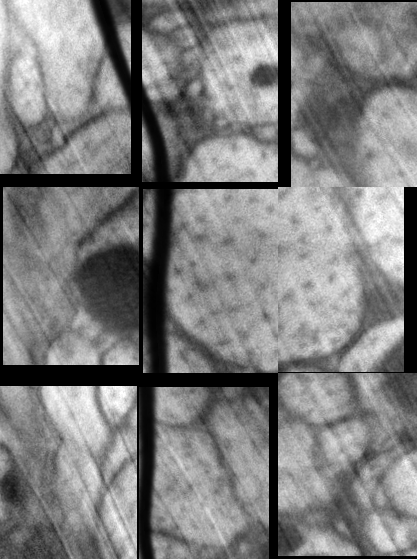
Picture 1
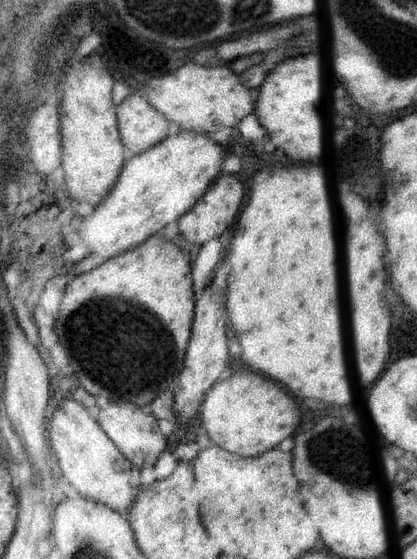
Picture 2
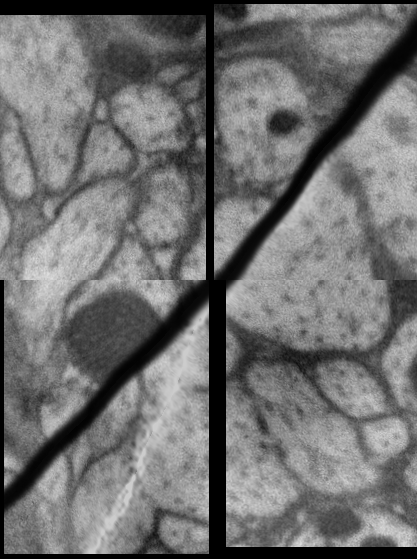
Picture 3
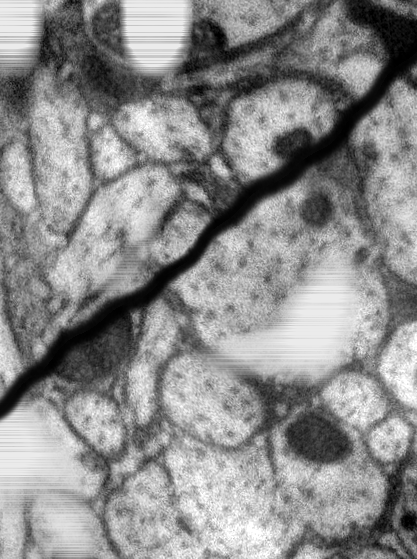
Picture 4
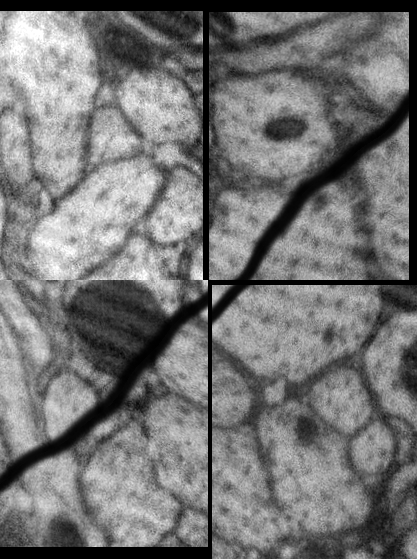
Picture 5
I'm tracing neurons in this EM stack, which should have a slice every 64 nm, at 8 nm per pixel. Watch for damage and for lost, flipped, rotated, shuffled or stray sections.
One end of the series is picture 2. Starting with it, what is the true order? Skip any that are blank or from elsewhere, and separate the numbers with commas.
2, 4, 5, 1, 3

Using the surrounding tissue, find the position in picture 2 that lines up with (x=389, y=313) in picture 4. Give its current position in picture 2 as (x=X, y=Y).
(x=386, y=347)

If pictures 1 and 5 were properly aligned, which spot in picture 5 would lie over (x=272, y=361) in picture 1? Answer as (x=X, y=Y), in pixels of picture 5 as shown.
(x=297, y=369)

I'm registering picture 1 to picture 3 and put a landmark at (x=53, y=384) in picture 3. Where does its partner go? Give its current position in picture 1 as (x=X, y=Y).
(x=63, y=328)

